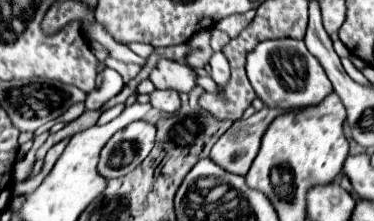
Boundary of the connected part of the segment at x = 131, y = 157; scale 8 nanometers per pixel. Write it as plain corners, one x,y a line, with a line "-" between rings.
134,121
114,135
100,151
98,173
104,179
114,179
138,167
154,147
156,127
146,121

